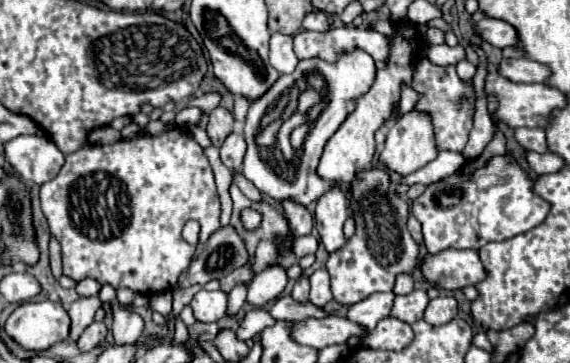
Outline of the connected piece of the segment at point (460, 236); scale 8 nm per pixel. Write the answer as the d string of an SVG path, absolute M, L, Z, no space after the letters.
M513 153L495 155L473 173L451 173L439 183L427 185L425 193L413 201L411 213L423 227L429 253L443 249L481 249L491 241L505 241L541 225L551 205L533 191L535 181L519 165Z

